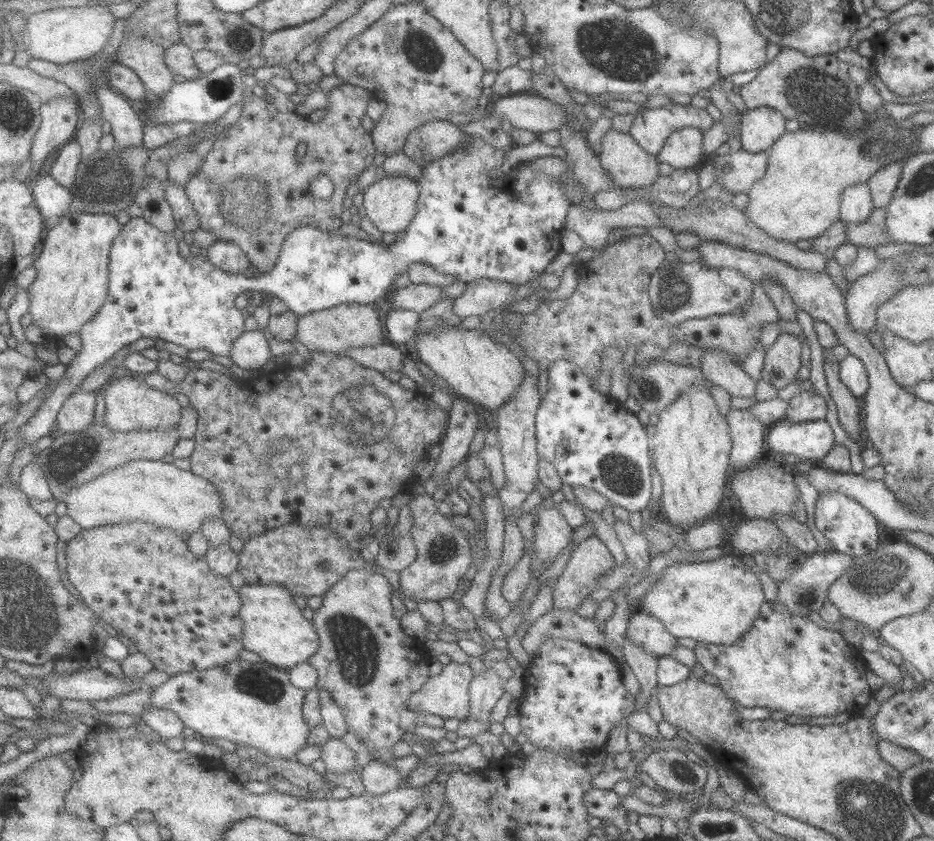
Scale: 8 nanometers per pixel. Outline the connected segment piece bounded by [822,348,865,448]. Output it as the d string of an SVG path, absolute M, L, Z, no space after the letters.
M832 348L822 350L822 358L825 358L825 362L822 364L823 374L825 375L827 382L827 389L829 390L830 399L833 400L834 405L836 406L836 413L838 416L838 423L842 428L847 432L848 437L856 442L861 448L864 448L864 443L862 442L865 439L864 428L860 425L862 416L859 415L859 401L853 397L845 384L842 384L839 380L839 360L833 356Z

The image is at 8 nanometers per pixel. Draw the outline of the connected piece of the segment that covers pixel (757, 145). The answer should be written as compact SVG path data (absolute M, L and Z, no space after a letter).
M773 108L748 109L740 119L741 149L755 154L765 152L786 132L785 118Z

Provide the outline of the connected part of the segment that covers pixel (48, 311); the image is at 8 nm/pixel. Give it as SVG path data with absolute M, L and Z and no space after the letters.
M69 212L48 228L44 247L33 264L37 275L29 286L32 300L30 313L33 315L34 325L42 328L48 342L62 341L67 334L80 334L84 324L93 320L104 307L109 294L111 250L123 231L124 225L112 213Z

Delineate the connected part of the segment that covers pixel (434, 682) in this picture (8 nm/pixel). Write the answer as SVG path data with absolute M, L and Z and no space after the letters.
M448 663L437 677L430 677L426 685L410 698L413 712L438 715L443 720L468 719L472 698L470 684L474 679L473 668L468 664Z

